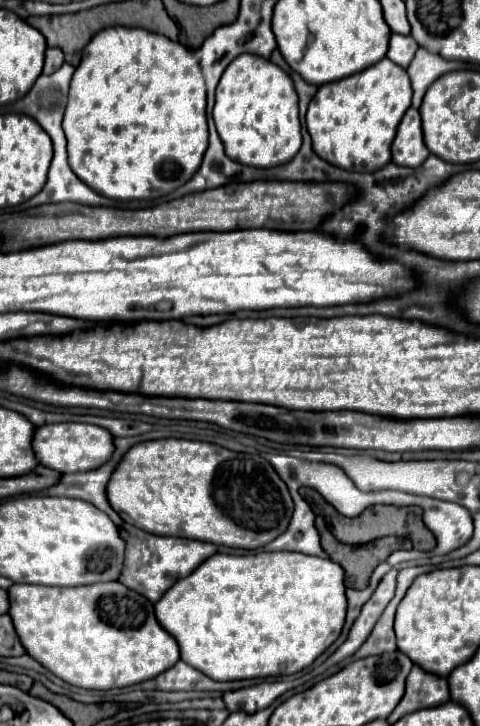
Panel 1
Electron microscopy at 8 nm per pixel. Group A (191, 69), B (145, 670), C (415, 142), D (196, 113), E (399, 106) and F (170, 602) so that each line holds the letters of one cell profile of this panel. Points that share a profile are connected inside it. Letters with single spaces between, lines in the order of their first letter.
A D
B
C
E
F

